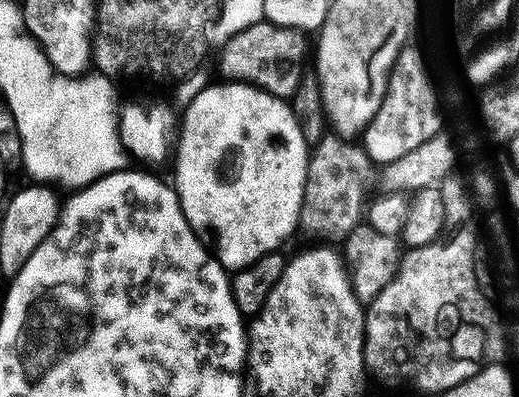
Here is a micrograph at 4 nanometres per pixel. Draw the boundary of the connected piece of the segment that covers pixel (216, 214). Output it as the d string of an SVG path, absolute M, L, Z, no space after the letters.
M215 82L208 83L206 88L202 88L195 96L190 97L187 109L181 112L181 129L177 134L177 147L173 152L175 160L175 180L173 187L179 201L181 210L189 222L191 229L199 235L199 239L213 253L219 265L224 270L238 270L257 262L265 254L280 251L283 243L294 234L295 228L300 227L299 215L303 205L303 191L305 190L305 178L307 177L307 162L309 159L309 145L301 134L301 126L297 126L297 118L291 110L291 105L284 97L274 96L265 90L255 88L251 84L241 84L238 82Z

